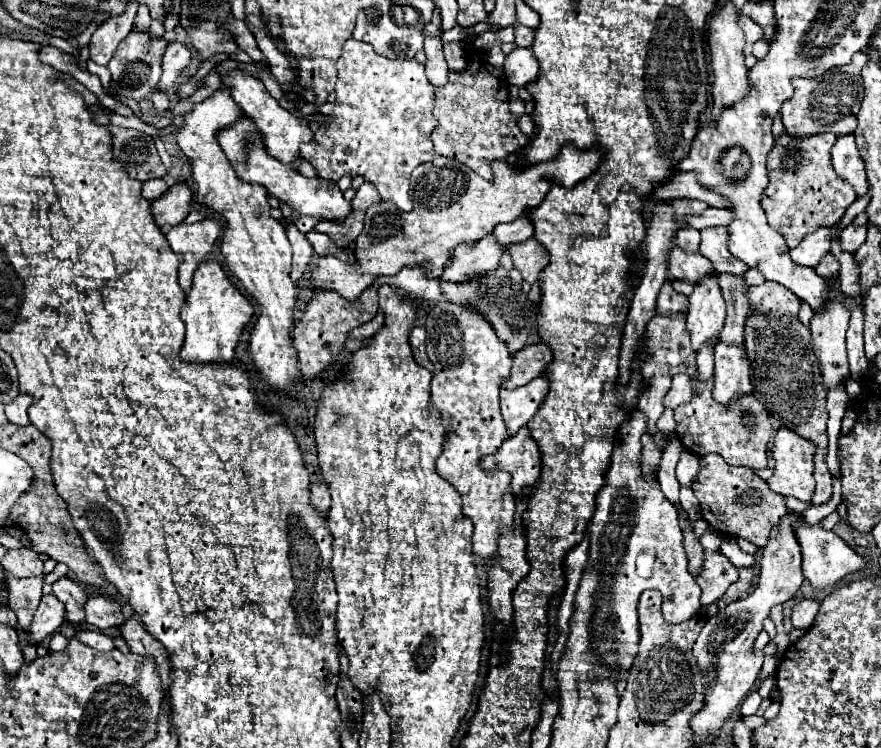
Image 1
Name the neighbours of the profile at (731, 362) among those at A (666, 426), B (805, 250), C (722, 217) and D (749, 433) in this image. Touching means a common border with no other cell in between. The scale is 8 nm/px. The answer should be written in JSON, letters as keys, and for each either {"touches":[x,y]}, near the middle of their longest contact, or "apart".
{"A":"apart","B":"apart","C":"apart","D":{"touches":[731,400]}}

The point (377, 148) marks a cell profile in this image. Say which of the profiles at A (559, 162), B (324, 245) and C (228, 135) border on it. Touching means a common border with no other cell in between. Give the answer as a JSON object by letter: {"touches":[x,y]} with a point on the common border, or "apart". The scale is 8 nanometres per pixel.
{"A":{"touches":[409,190]},"B":"apart","C":{"touches":[327,179]}}

